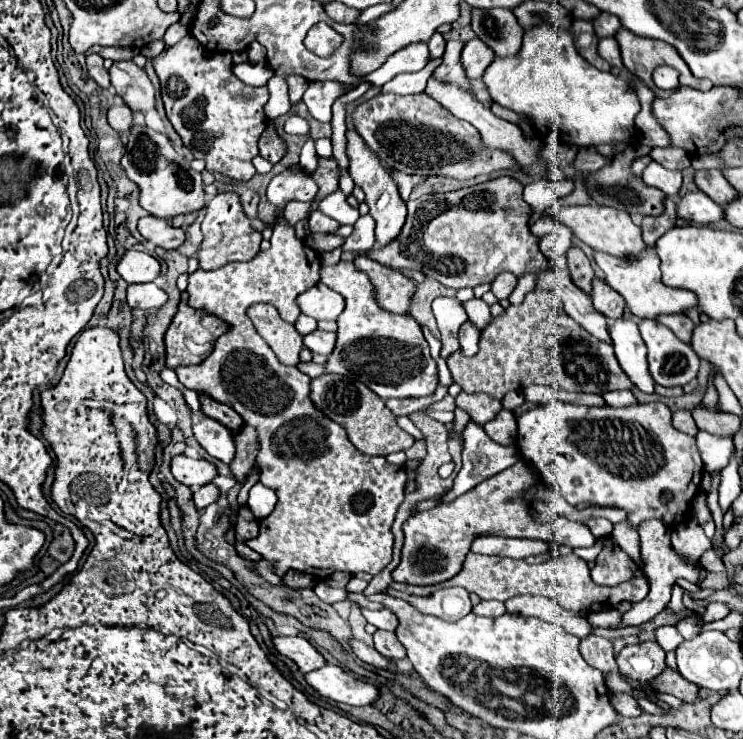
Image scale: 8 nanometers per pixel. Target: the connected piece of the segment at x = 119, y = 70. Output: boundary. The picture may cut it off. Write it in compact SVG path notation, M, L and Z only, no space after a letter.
M132 60L114 62L110 68L110 80L116 94L132 112L148 112L154 108L154 86L148 74Z

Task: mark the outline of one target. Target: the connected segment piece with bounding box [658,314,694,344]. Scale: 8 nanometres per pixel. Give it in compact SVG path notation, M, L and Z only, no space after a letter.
M672 314L672 316L660 316L658 322L662 322L664 326L668 326L682 342L690 344L690 338L692 338L692 330L694 330L694 324L692 320L686 316L686 314Z

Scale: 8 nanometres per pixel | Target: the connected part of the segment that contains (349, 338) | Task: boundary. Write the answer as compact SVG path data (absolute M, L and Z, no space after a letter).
M338 262L334 266L322 266L320 282L324 282L328 288L340 292L346 300L346 308L338 316L338 342L326 362L326 372L352 376L352 378L364 382L370 390L374 390L384 400L388 400L388 398L420 398L420 396L430 396L436 390L436 386L438 386L436 362L430 356L430 348L422 334L422 328L418 326L418 322L412 316L382 312L376 306L376 300L370 292L372 284L370 284L368 276L360 270L356 270L352 262Z

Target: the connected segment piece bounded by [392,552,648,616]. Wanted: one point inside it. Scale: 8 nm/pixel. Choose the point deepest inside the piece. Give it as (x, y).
(565, 579)

